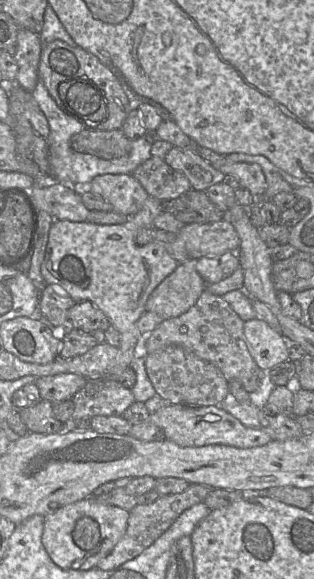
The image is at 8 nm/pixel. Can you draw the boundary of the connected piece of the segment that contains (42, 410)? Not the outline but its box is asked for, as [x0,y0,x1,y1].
[19,400,69,434]

